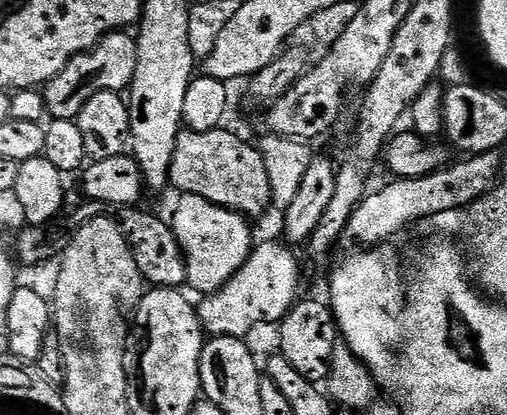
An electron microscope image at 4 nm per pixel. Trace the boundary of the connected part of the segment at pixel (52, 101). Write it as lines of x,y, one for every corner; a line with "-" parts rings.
109,32
100,39
97,46
84,54
76,54
43,87
44,99
48,101
48,113
58,120
75,120
82,112
86,100
103,90
124,92
129,89
134,80
134,72
138,68
138,48
136,38
128,32

